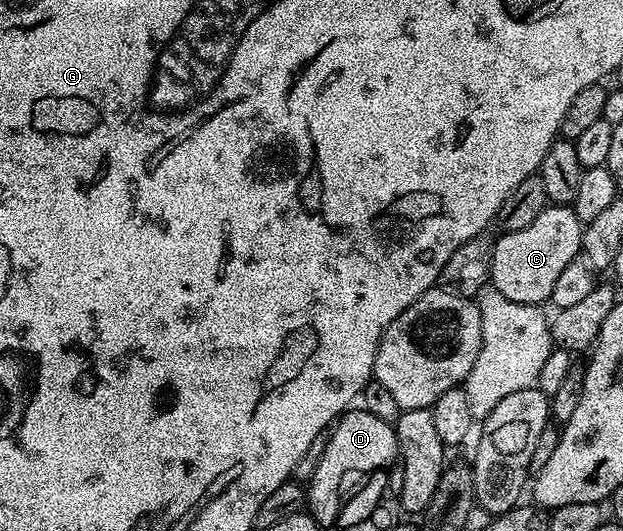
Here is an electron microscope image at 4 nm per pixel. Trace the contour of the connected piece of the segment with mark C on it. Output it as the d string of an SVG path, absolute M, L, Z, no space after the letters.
M550 205L527 225L527 229L504 232L493 245L492 286L511 297L511 301L538 305L552 300L555 281L559 273L567 269L582 254L581 236L583 224L569 205Z

